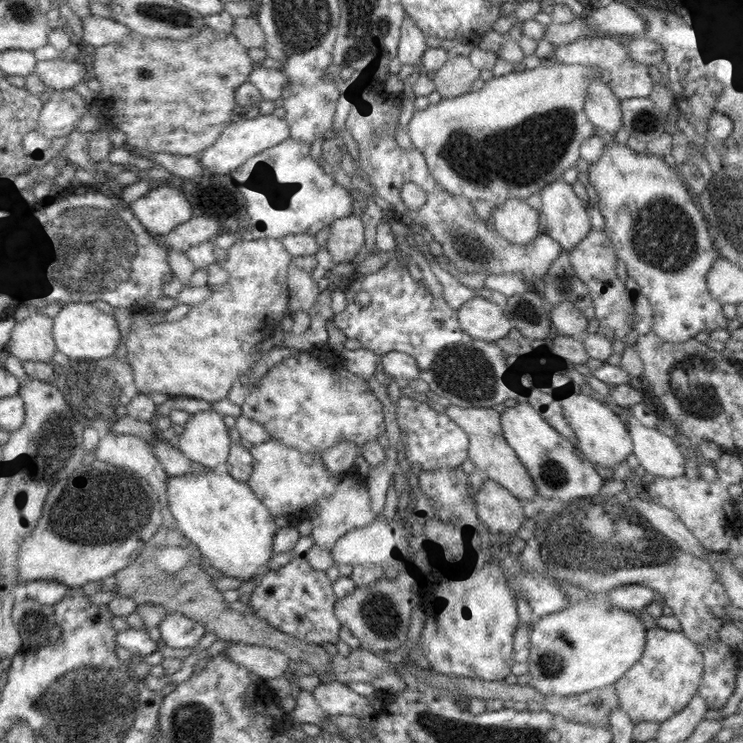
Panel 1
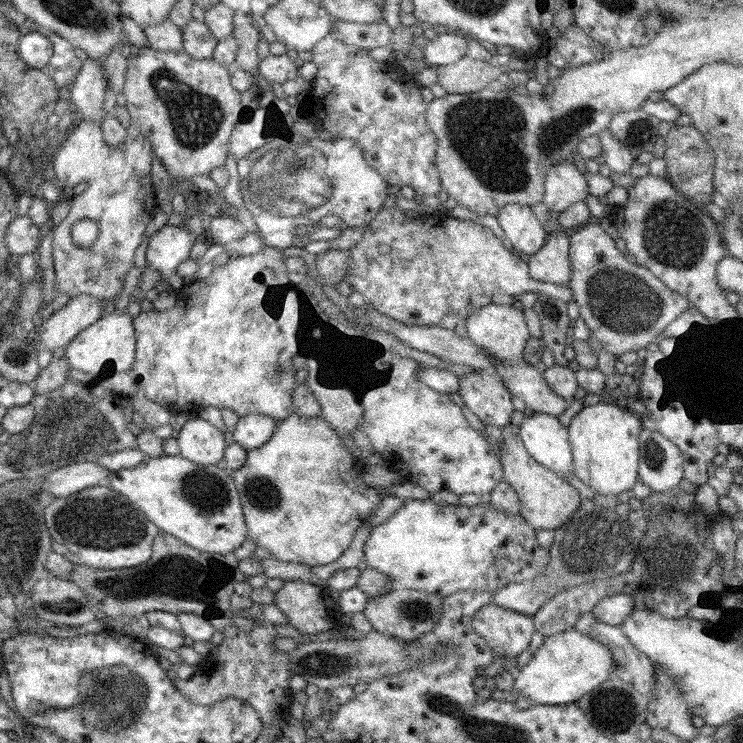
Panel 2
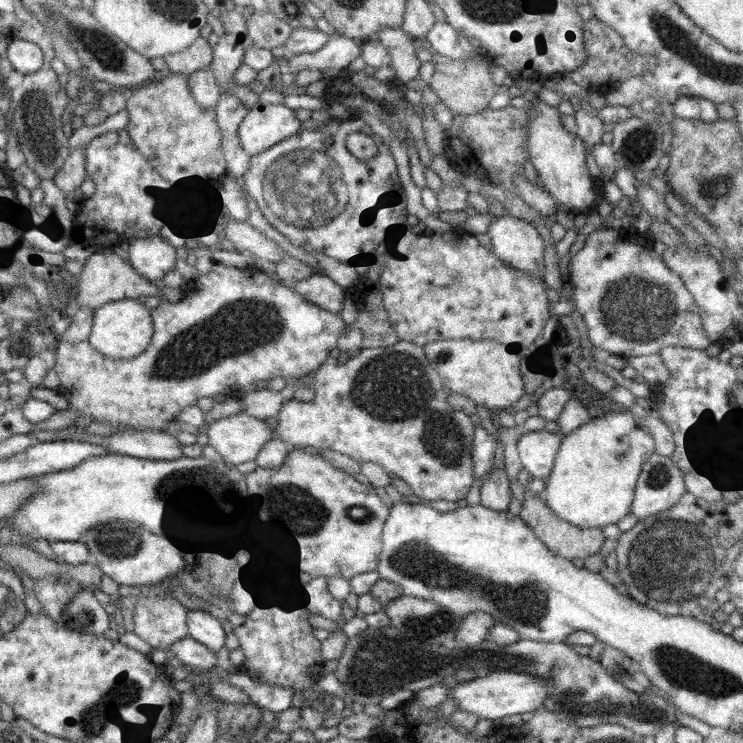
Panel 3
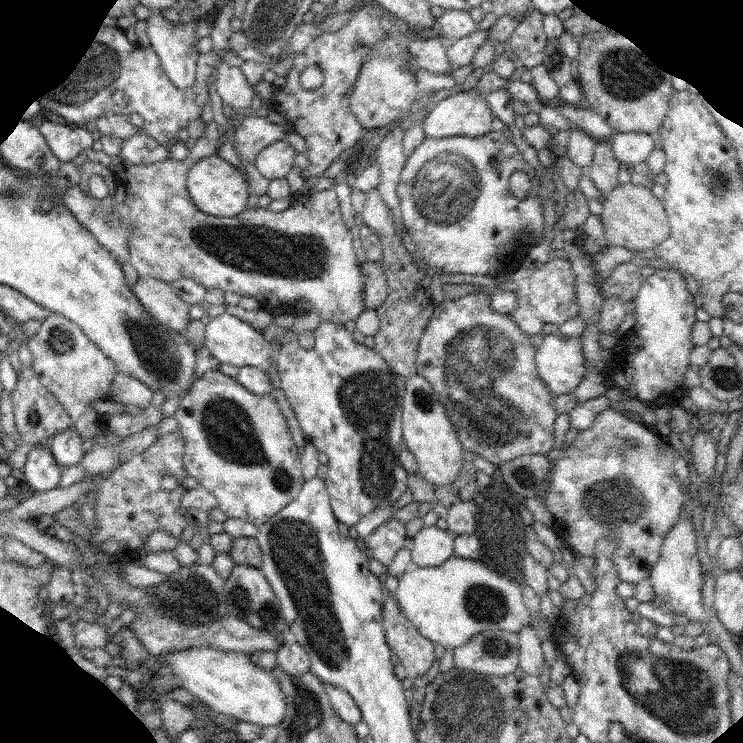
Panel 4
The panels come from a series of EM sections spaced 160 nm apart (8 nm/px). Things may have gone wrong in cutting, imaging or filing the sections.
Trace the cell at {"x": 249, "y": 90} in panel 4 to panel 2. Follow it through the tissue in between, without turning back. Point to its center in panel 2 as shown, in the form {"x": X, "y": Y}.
{"x": 20, "y": 238}

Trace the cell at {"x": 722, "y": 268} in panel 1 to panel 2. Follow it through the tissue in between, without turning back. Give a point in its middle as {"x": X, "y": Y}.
{"x": 733, "y": 276}

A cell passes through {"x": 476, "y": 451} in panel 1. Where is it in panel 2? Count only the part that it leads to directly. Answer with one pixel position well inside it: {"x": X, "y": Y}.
{"x": 545, "y": 500}

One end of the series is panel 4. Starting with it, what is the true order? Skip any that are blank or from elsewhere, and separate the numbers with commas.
4, 3, 2, 1

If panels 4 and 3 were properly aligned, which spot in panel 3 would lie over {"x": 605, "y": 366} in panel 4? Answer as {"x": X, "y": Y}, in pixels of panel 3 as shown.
{"x": 545, "y": 216}

